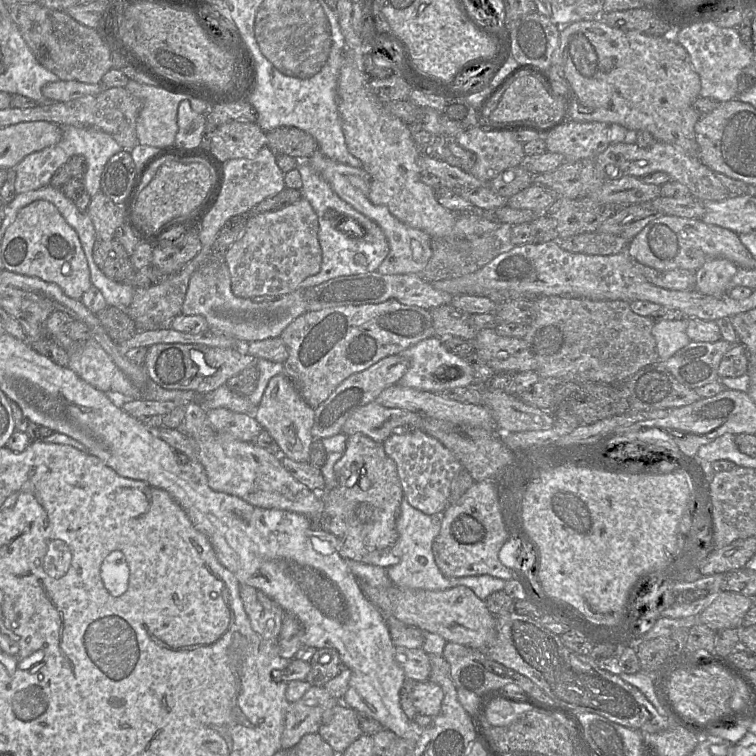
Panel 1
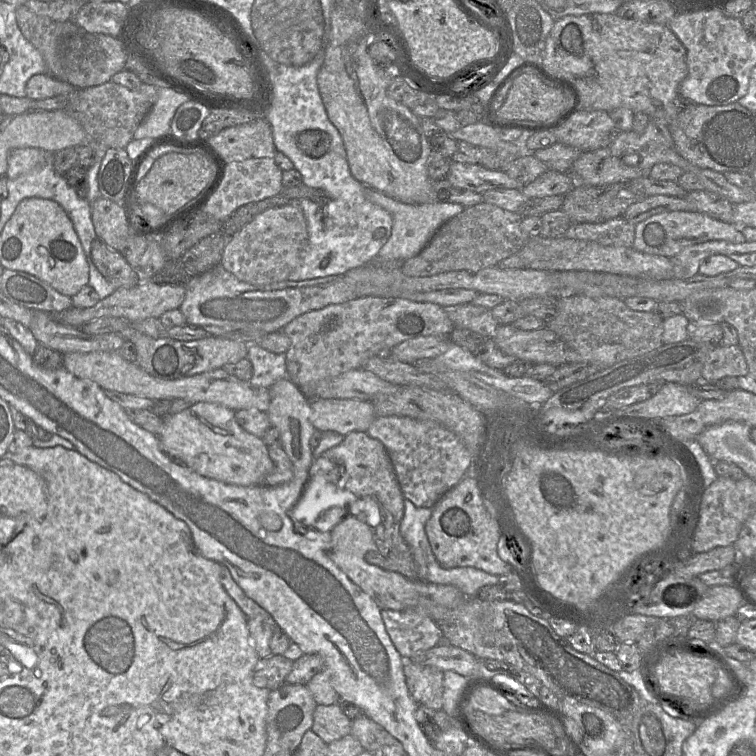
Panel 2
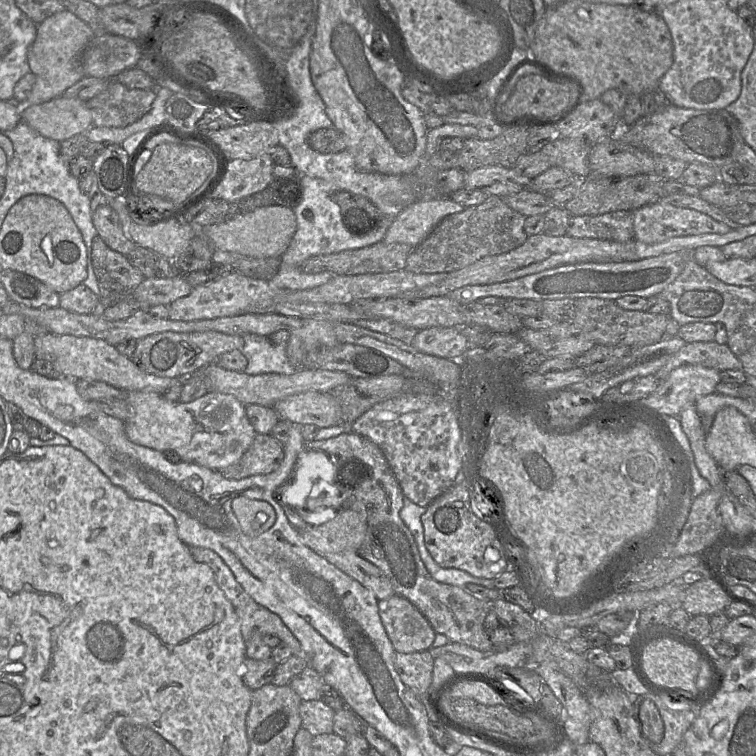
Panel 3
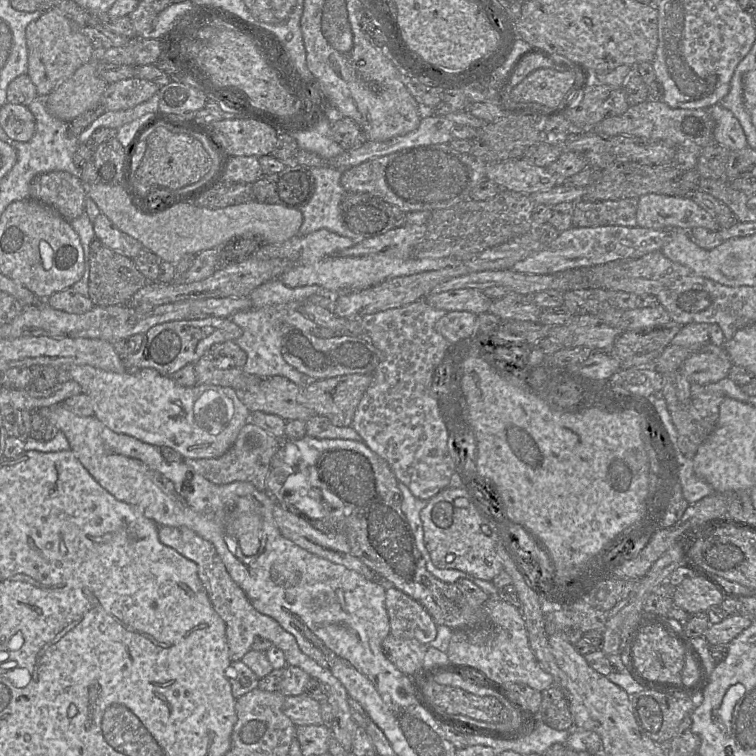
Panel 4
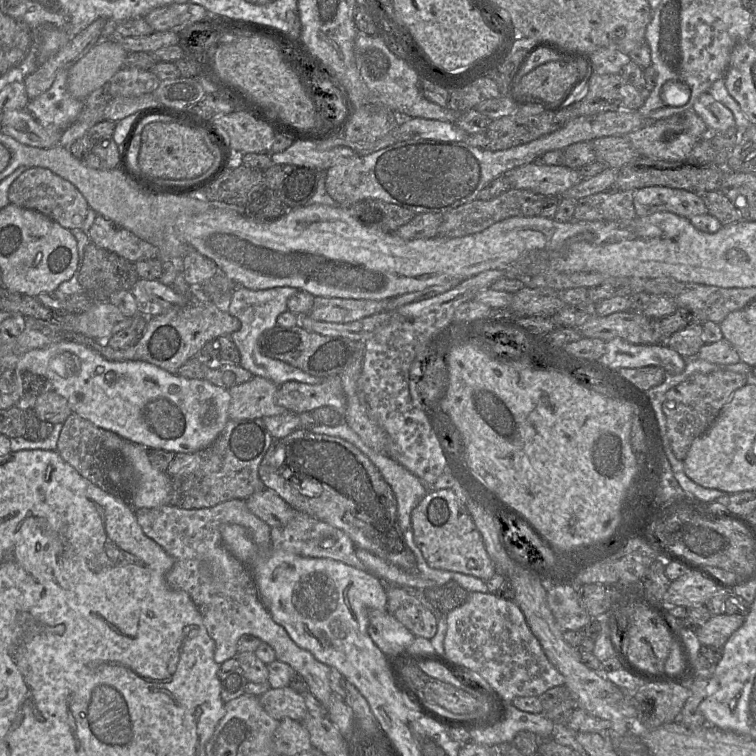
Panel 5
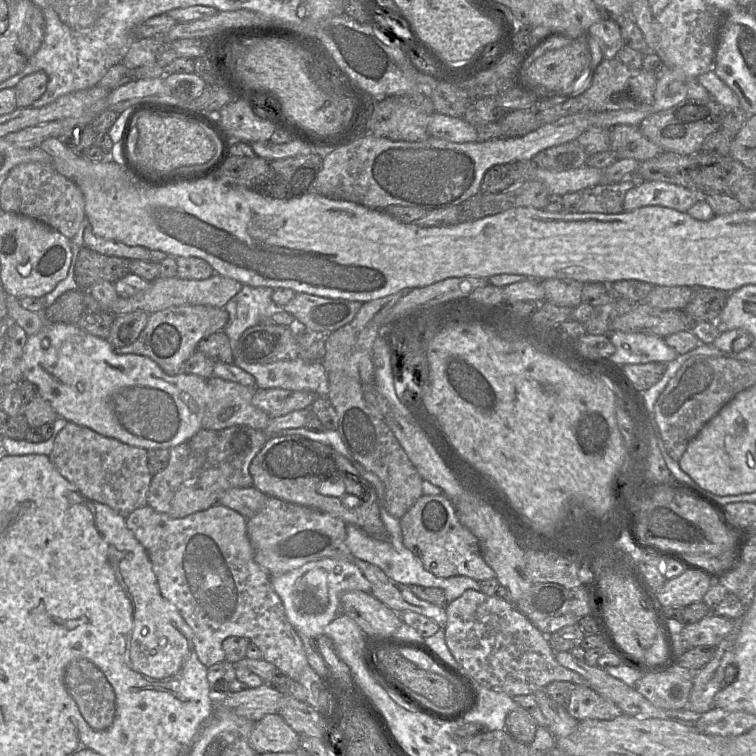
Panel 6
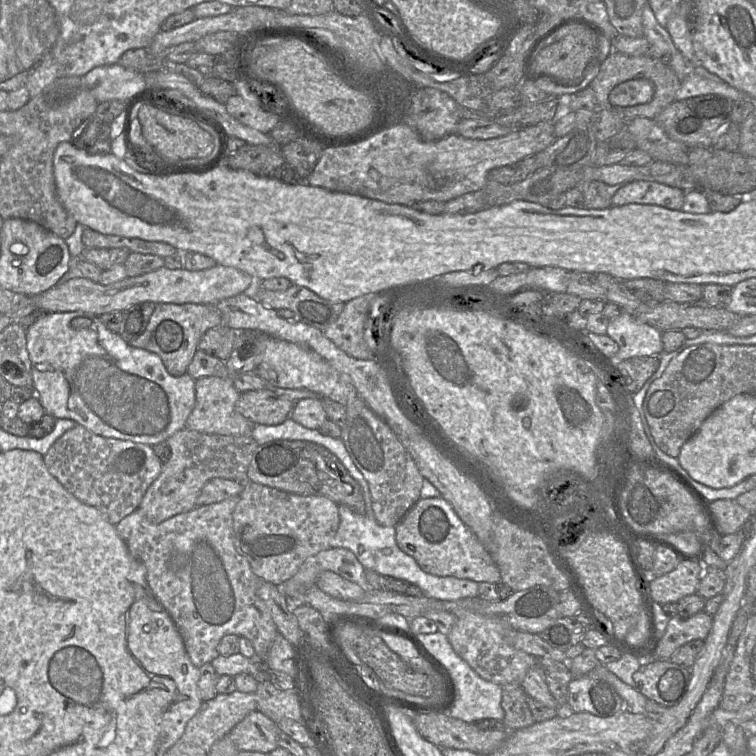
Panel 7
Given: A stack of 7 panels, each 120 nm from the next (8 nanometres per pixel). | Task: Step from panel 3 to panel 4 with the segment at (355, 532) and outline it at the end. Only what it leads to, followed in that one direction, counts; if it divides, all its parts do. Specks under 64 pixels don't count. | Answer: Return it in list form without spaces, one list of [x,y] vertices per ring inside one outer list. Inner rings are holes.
[[[276,504],[273,517],[282,536],[297,546],[353,570],[368,580],[376,580],[375,572],[351,553],[349,542],[343,532],[323,532],[280,504]]]

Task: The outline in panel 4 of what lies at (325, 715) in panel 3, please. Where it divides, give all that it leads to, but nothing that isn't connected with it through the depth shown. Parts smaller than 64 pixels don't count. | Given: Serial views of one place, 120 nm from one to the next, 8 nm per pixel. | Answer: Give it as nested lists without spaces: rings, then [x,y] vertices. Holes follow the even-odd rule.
[[[305,693],[286,696],[282,711],[295,726],[323,724],[320,703]]]

